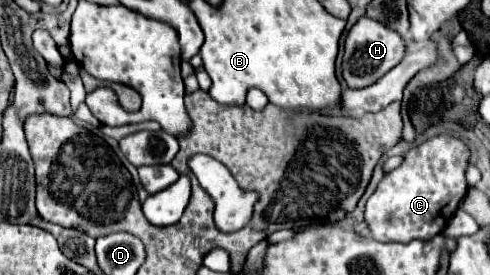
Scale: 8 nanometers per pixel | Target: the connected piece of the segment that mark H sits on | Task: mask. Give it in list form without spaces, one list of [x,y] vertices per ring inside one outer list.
[[[362,16],[348,32],[344,42],[344,56],[342,56],[342,76],[350,88],[366,88],[380,80],[388,70],[392,70],[404,58],[404,40],[398,32],[390,30],[388,26]]]

